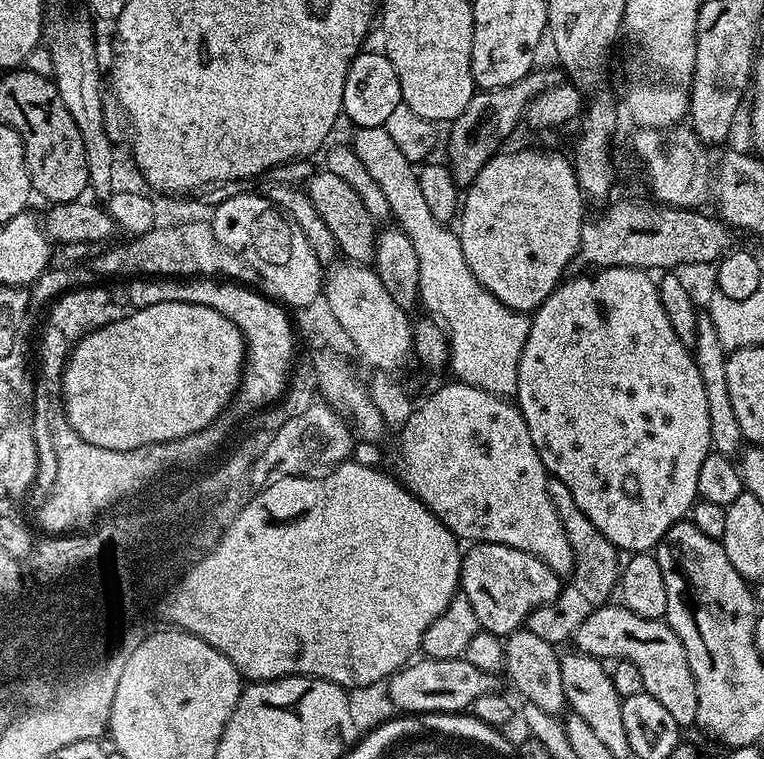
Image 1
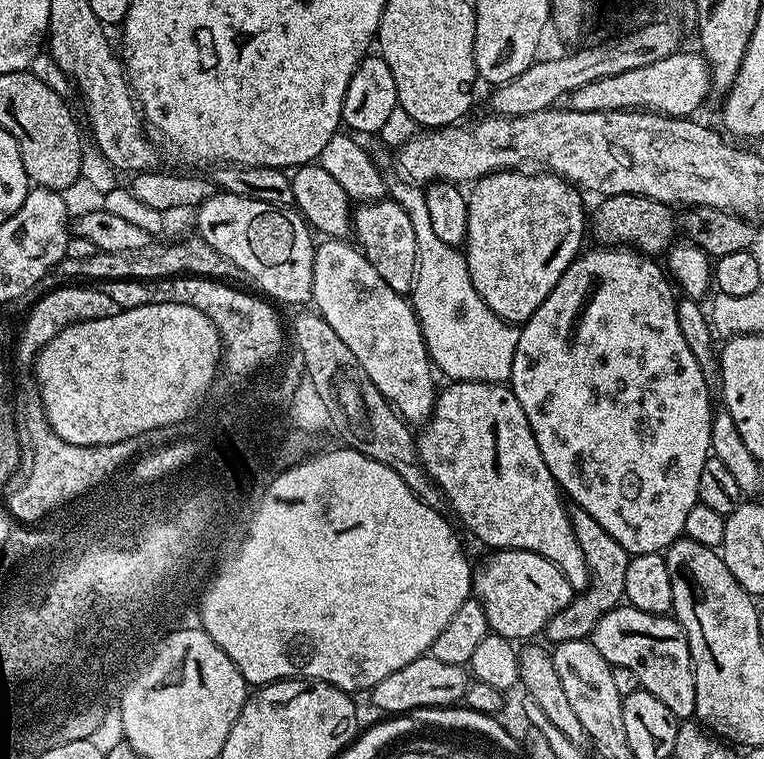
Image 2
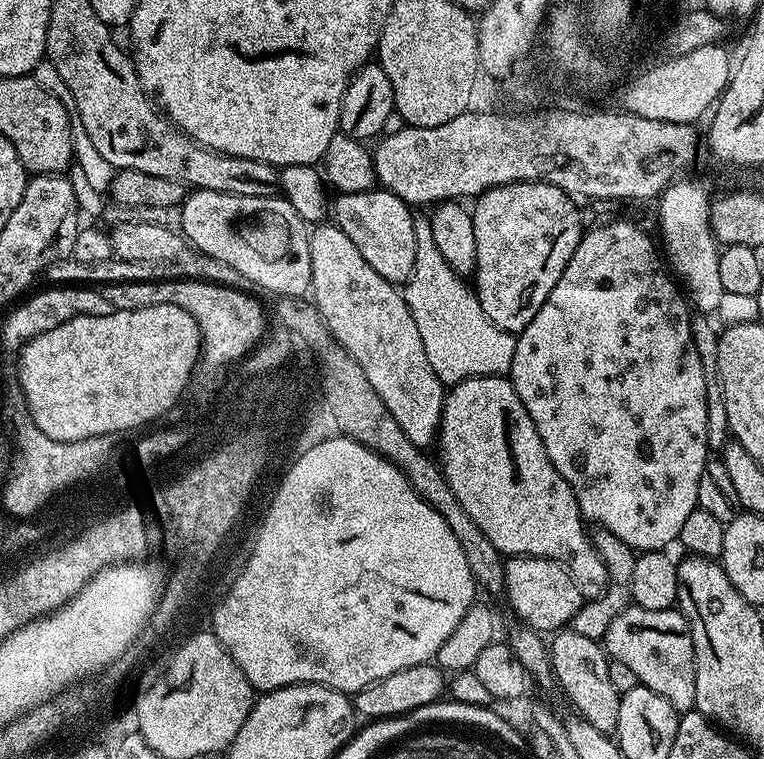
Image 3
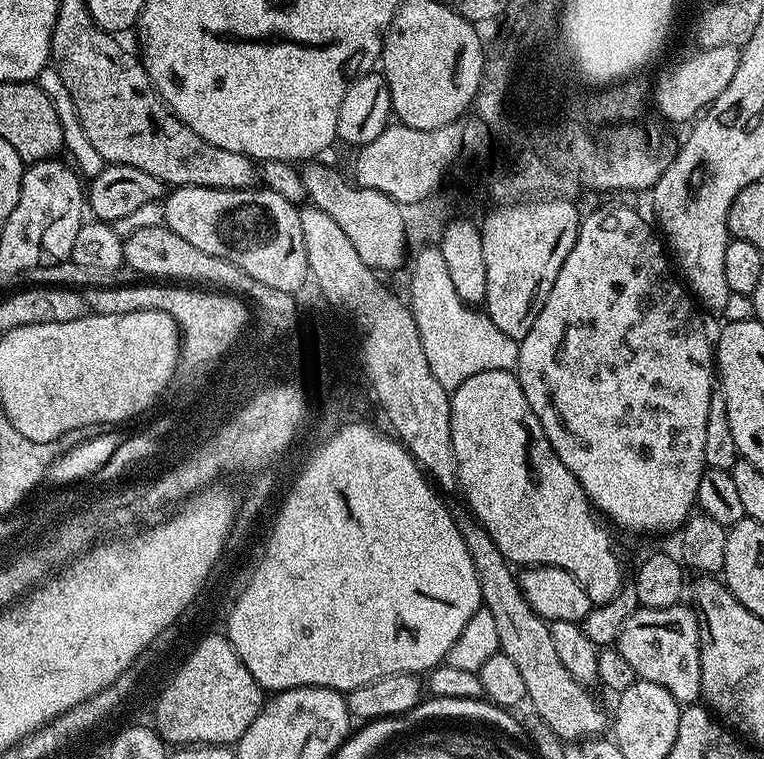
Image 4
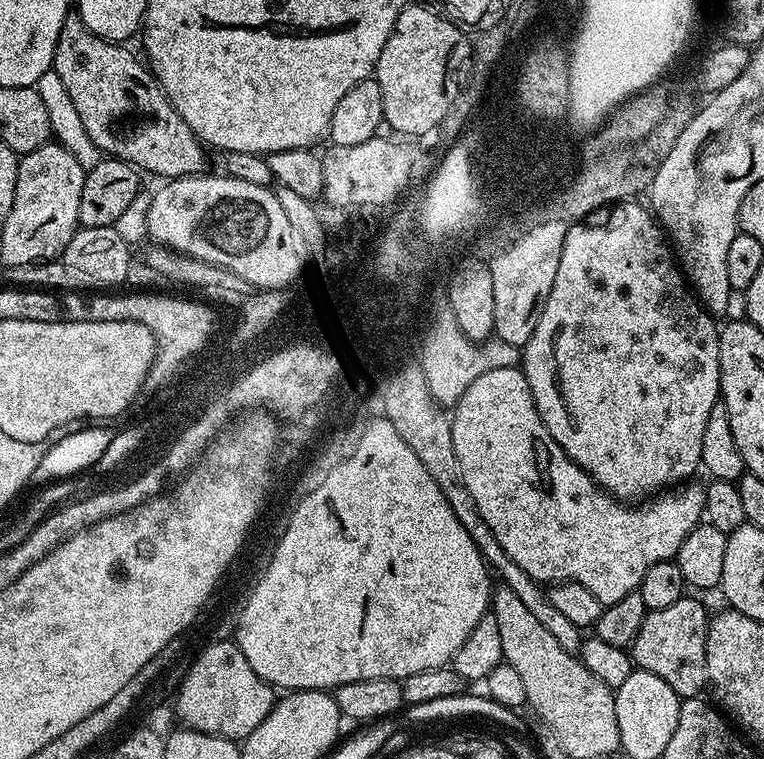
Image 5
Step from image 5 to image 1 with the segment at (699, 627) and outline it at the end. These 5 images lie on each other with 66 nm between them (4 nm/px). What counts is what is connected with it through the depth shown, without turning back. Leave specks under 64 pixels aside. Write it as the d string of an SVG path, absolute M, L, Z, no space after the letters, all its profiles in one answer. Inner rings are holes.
M612 607L594 610L594 614L590 614L582 626L578 626L574 637L575 651L595 656L604 662L634 662L634 666L638 666L642 673L644 691L666 706L670 718L674 718L680 729L691 729L698 714L698 690L690 662L686 658L686 646L682 646L678 634L674 634L674 630L664 620L638 618L638 614L626 607Z

